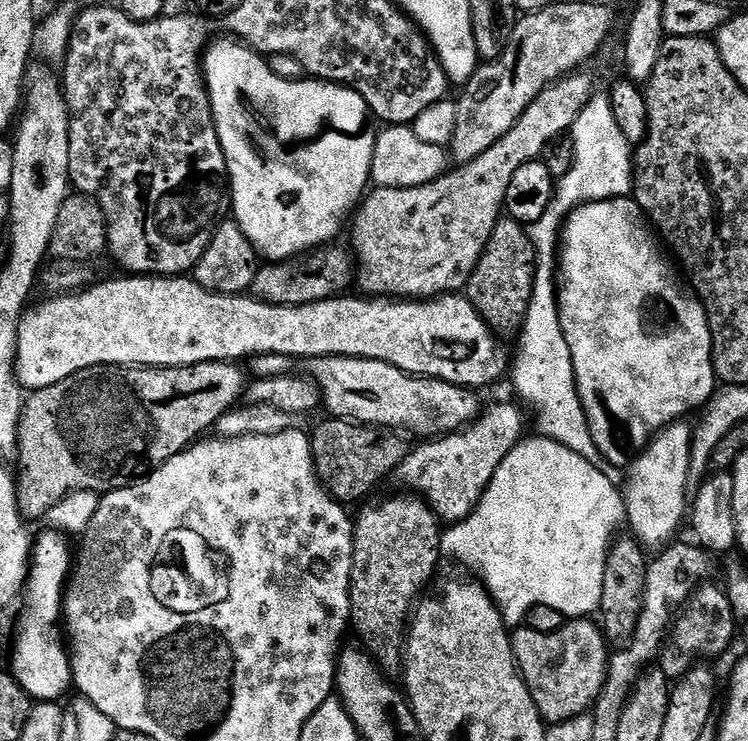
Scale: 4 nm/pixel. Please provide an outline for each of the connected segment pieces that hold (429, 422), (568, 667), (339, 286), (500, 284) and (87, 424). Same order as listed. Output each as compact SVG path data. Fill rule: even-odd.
M317 356L311 364L310 376L320 388L323 407L328 407L327 415L337 420L420 436L416 438L435 438L447 436L449 432L459 432L464 425L472 423L482 411L482 403L480 404L479 398L476 397L479 395L475 391L460 388L450 382L431 380L428 376L411 376L409 372L398 370L398 366L390 366L386 362L357 356Z
M572 618L561 628L553 632L539 632L536 628L520 626L511 633L512 653L516 655L516 666L523 676L534 702L538 706L541 716L549 725L560 724L575 716L583 716L600 699L608 678L608 666L610 663L609 641L602 631L599 623L591 624L588 618Z
M321 246L307 254L301 254L291 260L268 262L260 266L250 289L251 295L267 304L313 304L319 300L331 300L333 296L341 295L345 290L351 289L354 284L356 261L353 253L347 247Z
M502 218L494 226L484 252L468 278L466 295L493 332L501 337L515 337L527 318L535 276L536 250L528 237L527 227L511 218Z
M227 360L185 368L101 366L78 370L70 378L54 382L54 386L29 391L23 401L14 453L16 500L24 520L47 517L56 503L75 492L103 494L125 488L178 455L241 403L246 379L240 367L239 363Z

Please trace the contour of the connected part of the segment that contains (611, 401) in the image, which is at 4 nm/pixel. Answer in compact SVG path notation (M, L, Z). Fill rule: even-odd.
M621 198L619 200L596 200L593 204L583 204L581 208L575 208L564 222L562 239L558 245L557 314L560 316L562 333L565 335L566 342L569 343L570 354L573 358L576 388L580 393L585 418L588 419L590 434L598 450L609 463L617 466L625 463L624 448L618 444L619 440L647 441L649 437L669 424L683 421L691 408L703 409L718 388L718 379L712 365L712 340L706 310L700 303L700 297L689 291L685 281L683 284L676 277L675 270L668 265L667 258L660 253L655 239L657 240L657 237L650 227L650 221L644 215L644 211L636 205L635 199Z

